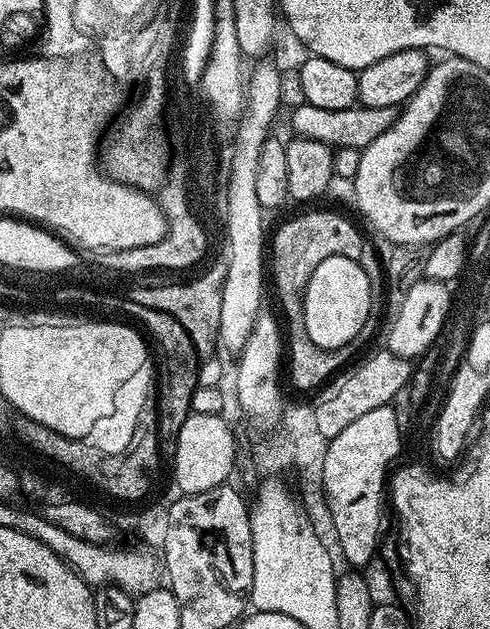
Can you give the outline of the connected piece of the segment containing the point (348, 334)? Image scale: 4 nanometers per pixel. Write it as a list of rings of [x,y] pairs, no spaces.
[[[340,256],[325,258],[325,262],[313,270],[313,278],[309,278],[303,299],[303,317],[305,330],[309,330],[309,338],[313,338],[317,346],[329,349],[349,343],[372,319],[369,278],[367,272],[361,270],[359,261]]]

